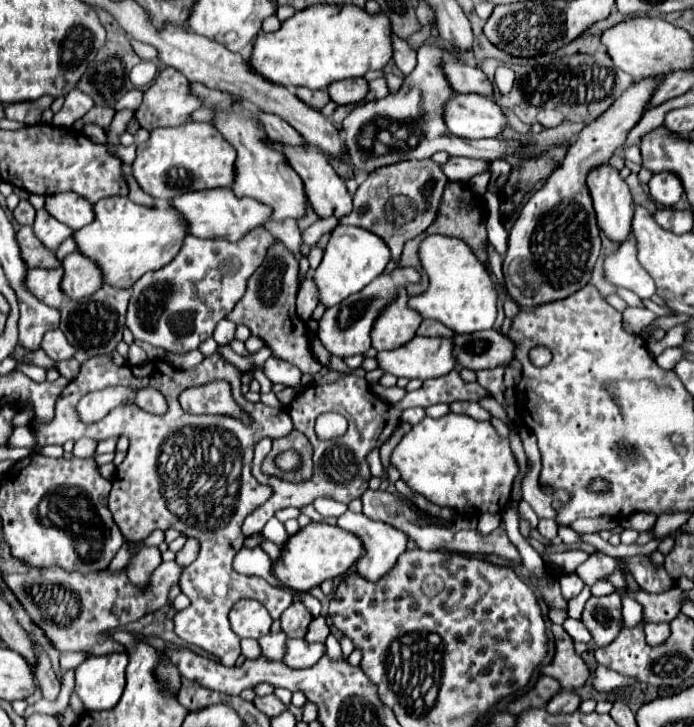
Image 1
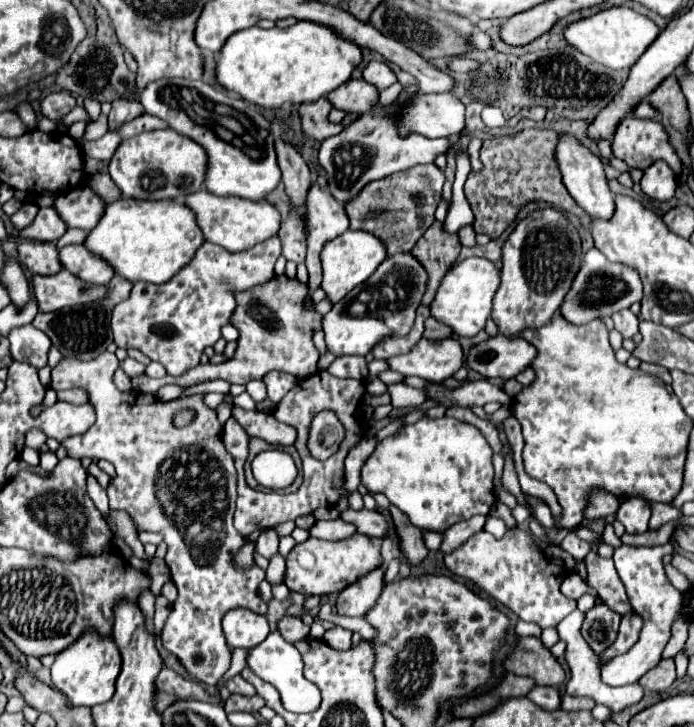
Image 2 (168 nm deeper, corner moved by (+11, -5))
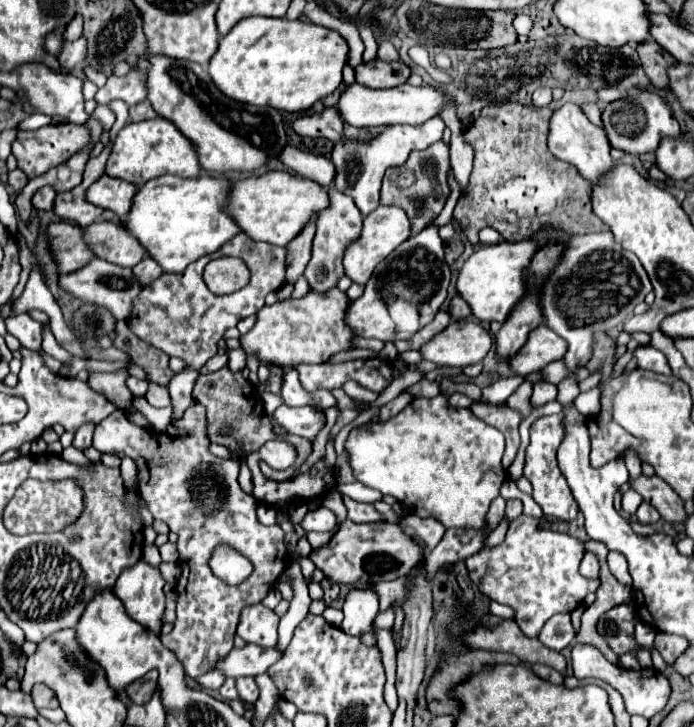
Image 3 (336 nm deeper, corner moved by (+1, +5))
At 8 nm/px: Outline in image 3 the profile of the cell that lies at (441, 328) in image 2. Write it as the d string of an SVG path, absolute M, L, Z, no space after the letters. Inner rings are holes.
M454 296L452 302L450 302L450 318L452 322L458 322L458 320L464 320L470 316L470 306L466 306L466 302L462 302L462 298Z

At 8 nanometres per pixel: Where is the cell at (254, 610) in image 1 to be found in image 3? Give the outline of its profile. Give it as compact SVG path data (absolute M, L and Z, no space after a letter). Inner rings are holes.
M264 604L246 606L240 614L238 634L250 644L272 648L278 642L278 616Z

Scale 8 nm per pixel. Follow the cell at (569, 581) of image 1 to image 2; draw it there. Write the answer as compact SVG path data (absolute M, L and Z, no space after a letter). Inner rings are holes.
M568 574L568 578L562 582L562 594L564 596L568 596L568 598L574 598L574 600L578 600L580 596L584 596L584 594L591 594L595 598L598 597L598 594L593 588L590 588L578 574Z

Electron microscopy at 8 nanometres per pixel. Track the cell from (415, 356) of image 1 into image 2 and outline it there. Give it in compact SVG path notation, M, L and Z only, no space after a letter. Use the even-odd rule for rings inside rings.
M422 338L408 354L388 360L390 368L404 376L420 376L428 382L442 382L454 376L464 364L464 352L456 338L426 340Z

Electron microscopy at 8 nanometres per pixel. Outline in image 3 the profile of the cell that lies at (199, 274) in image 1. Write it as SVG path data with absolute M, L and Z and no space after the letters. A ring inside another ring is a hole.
M236 234L220 250L216 250L214 254L202 256L198 262L192 262L184 272L162 274L134 298L130 314L126 318L128 328L140 340L150 342L154 348L166 352L168 356L178 356L186 362L186 368L178 372L168 384L172 406L174 406L172 418L180 418L184 410L190 404L194 404L192 388L196 384L196 378L200 376L200 368L212 356L216 356L218 340L224 336L224 332L236 326L238 320L256 314L264 306L266 294L272 290L278 290L284 284L284 274L286 274L286 248L284 246L274 246L268 242L254 242L246 234ZM222 256L242 258L252 274L248 286L228 296L212 294L202 280L204 266L212 258L222 258Z

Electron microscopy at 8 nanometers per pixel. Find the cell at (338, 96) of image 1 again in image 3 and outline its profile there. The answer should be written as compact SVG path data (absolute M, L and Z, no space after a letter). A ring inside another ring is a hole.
M378 58L364 62L354 68L356 82L368 88L390 88L404 84L406 78L410 76L410 68L400 60L400 62L382 62Z

